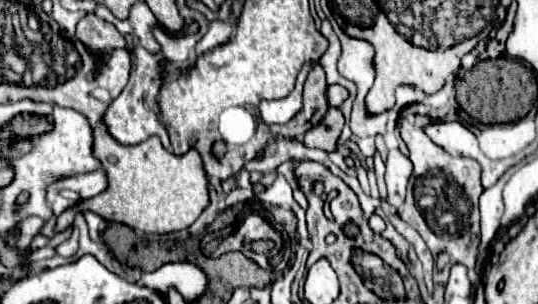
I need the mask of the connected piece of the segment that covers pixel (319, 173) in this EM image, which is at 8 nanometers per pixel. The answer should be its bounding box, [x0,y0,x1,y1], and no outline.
[293,161,329,195]

